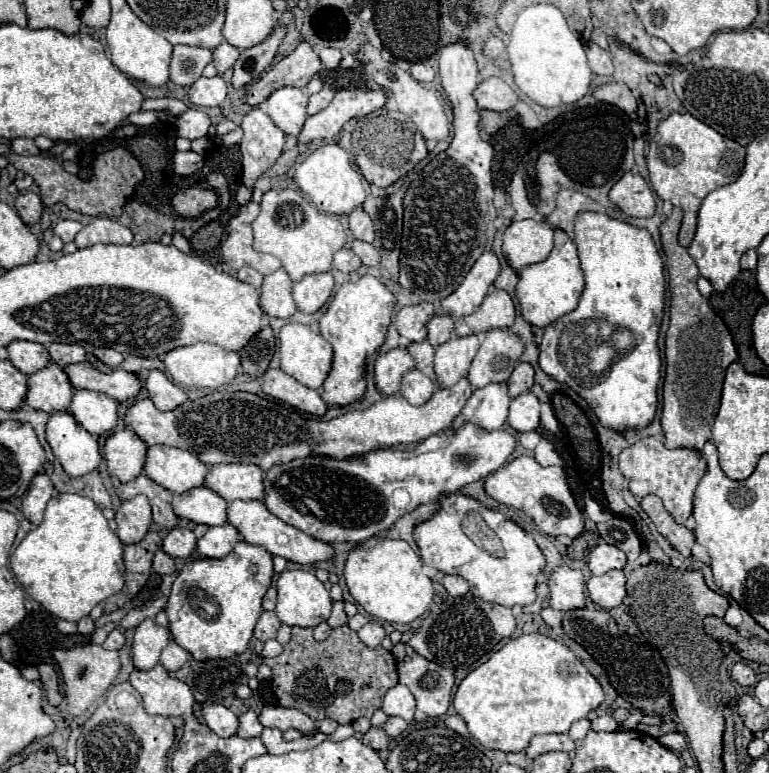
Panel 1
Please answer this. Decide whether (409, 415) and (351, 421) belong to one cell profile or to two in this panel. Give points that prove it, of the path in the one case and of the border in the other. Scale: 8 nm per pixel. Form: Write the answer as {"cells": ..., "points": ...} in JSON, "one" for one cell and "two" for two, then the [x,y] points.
{"cells":"one","points":[[392,415]]}

